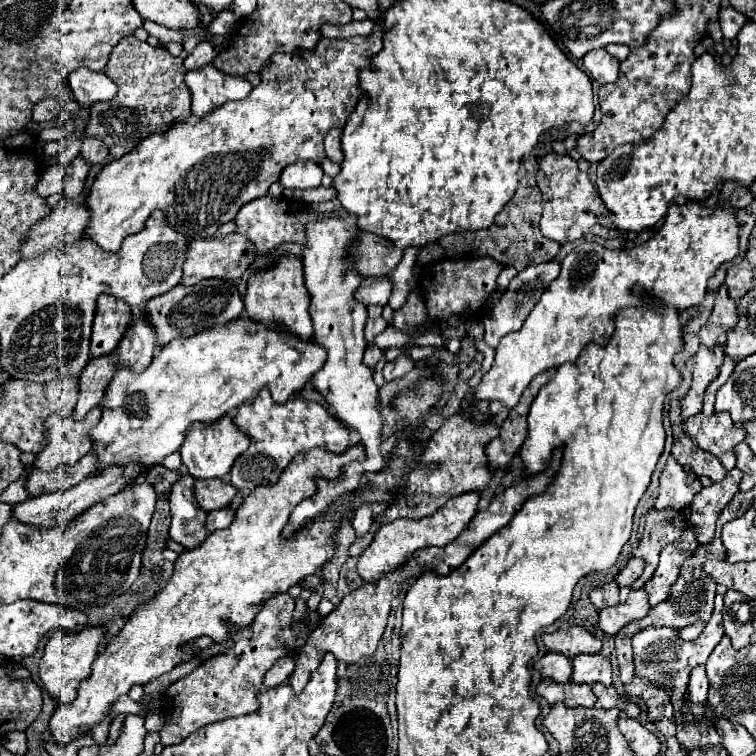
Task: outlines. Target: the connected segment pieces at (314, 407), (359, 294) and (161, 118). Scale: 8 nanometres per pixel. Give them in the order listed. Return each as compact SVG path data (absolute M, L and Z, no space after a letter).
M262 390L252 402L236 410L234 422L250 438L250 448L238 456L230 470L230 484L238 490L272 486L298 452L324 448L334 454L342 454L350 446L346 426L342 426L342 422L336 420L322 404L302 400L300 396L290 398L286 404L276 404L272 402L270 392Z
M388 276L366 278L360 284L360 288L356 290L356 300L366 306L370 306L370 304L384 306L384 304L388 304L390 294L392 294L392 280Z
M126 36L112 48L104 74L118 86L118 92L112 100L90 106L88 124L82 136L100 140L112 158L122 158L146 136L164 132L168 124L192 114L190 90L184 84L186 68L182 66L182 58L172 56L166 48L154 48L134 36Z

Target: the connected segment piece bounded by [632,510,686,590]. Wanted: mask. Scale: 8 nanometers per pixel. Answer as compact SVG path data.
M650 510L646 514L646 528L642 534L642 540L638 548L632 552L632 556L642 558L646 562L642 576L632 584L632 590L644 588L644 584L652 578L656 566L658 566L658 552L678 540L682 532L686 530L686 522L682 518L682 512L674 510Z

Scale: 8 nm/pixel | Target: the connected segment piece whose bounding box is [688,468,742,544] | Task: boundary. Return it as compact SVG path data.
M732 468L724 480L714 482L708 488L702 488L694 496L694 500L690 504L692 516L688 520L688 528L692 528L692 532L696 534L698 544L710 544L710 540L714 538L716 522L718 522L722 510L726 508L726 504L738 492L740 478L742 478L742 472L738 468Z

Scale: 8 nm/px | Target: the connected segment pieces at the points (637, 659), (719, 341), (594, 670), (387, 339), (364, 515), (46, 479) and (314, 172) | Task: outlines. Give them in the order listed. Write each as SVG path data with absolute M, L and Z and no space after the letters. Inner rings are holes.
M724 588L718 590L716 594L716 604L714 604L714 612L710 622L706 624L704 632L692 640L686 642L678 636L678 628L670 628L670 626L648 626L640 632L636 632L632 636L632 648L634 648L634 666L636 666L636 676L638 678L646 678L652 684L656 684L658 688L670 692L670 700L674 704L676 710L682 710L682 696L688 688L688 680L690 680L690 672L700 666L706 664L710 652L714 650L714 646L722 640L724 630L722 630L722 592ZM720 608L720 610L718 610Z
M720 286L716 292L716 302L714 310L708 318L708 322L700 328L698 338L704 346L708 348L724 348L726 346L726 334L730 328L738 324L738 314L736 314L736 302L730 300L726 286Z
M580 654L572 660L574 672L572 682L576 684L596 684L602 682L606 686L612 684L612 666L610 660L602 654Z
M389 326L382 334L378 335L373 343L381 350L390 347L402 347L410 341L410 336L392 326Z
M362 504L358 508L358 512L354 512L354 518L352 518L352 526L356 530L356 536L358 538L366 536L372 522L374 522L374 516L378 516L384 510L386 510L386 504Z
M92 448L78 464L74 466L58 466L54 472L42 472L38 468L32 470L26 482L26 490L30 496L40 496L46 492L62 492L76 486L84 476L92 474L98 468L96 448Z
M292 164L290 168L284 168L280 182L284 188L298 188L298 190L308 190L308 188L318 188L324 172L318 164Z

